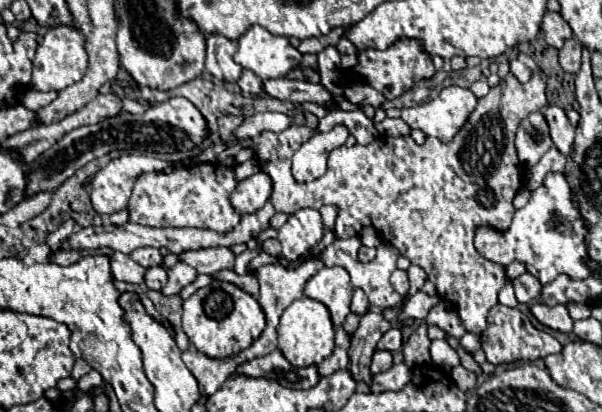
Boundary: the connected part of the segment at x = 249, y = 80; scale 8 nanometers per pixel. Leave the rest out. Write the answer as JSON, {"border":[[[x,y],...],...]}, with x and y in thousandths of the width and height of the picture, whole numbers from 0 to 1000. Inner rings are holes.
{"border":[[[405,170],[402,175],[395,209],[402,214],[405,228],[422,228],[422,233],[442,238],[442,223],[435,218],[435,194],[425,180],[419,180],[419,170]]]}

